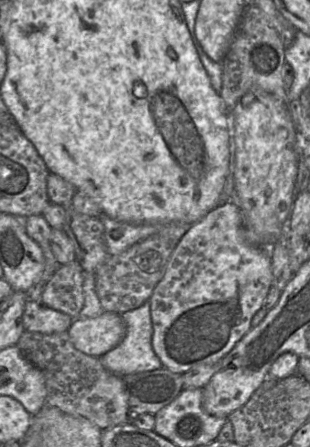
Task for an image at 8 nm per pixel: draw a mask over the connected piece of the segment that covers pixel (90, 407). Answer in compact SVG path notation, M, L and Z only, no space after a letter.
M25 330L16 346L43 372L48 406L57 407L69 415L86 418L103 431L117 425L133 423L145 413L155 415L184 389L183 374L164 367L127 375L113 373L101 364L99 357L77 350L68 331L42 334Z

